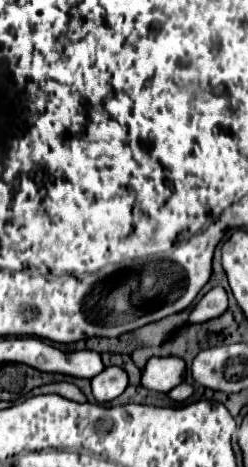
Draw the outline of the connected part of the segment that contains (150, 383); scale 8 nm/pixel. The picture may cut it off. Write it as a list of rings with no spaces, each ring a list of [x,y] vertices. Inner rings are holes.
[[[169,356],[169,358],[151,358],[143,368],[141,384],[147,390],[155,392],[169,392],[185,378],[185,362]]]

